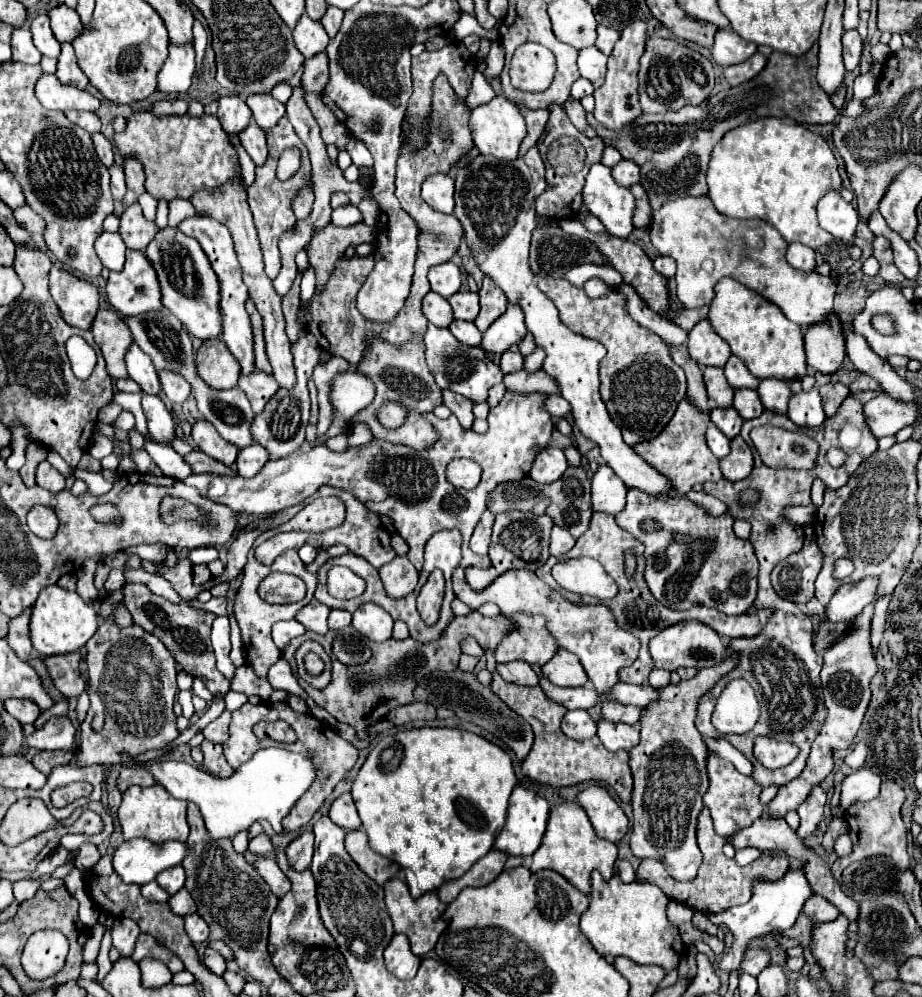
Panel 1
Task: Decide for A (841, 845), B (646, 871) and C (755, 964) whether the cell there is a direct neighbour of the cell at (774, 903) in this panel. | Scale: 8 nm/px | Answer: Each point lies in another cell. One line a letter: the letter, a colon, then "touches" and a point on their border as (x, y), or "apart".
A: apart
B: touches (751, 891)
C: touches (743, 956)

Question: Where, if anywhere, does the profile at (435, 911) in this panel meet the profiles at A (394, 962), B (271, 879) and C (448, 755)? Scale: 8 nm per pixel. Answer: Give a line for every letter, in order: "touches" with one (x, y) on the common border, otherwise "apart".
A: touches (409, 944)
B: apart
C: touches (411, 894)

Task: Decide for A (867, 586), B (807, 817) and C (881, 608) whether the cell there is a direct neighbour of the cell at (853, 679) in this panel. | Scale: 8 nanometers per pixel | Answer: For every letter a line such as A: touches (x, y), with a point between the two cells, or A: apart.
A: touches (861, 610)
B: touches (807, 795)
C: touches (870, 630)

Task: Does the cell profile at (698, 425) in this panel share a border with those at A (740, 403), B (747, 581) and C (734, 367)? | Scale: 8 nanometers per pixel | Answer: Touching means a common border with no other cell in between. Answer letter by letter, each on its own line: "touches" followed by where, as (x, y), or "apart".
A: apart
B: touches (677, 494)
C: apart

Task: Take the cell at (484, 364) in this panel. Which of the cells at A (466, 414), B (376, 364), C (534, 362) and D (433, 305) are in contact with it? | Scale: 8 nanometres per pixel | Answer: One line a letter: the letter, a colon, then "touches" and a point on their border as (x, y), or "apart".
A: touches (458, 393)
B: touches (429, 368)
C: apart
D: touches (437, 325)

